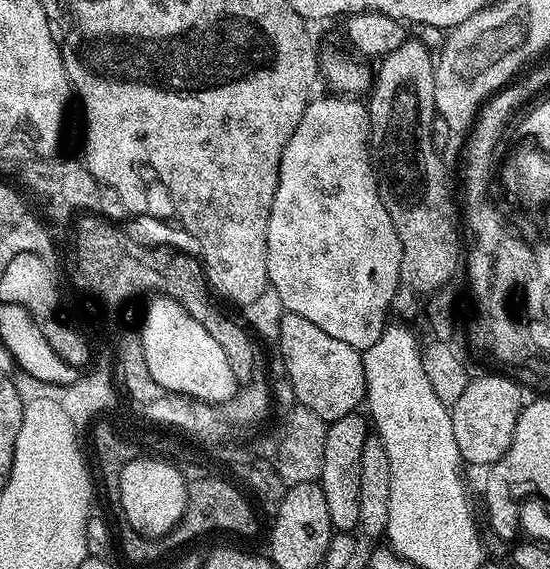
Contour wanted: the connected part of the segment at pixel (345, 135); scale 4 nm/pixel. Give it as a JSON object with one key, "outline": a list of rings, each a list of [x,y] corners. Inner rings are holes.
{"outline":[[[327,94],[321,99],[316,97],[309,102],[308,108],[302,113],[302,121],[298,121],[298,129],[294,129],[294,133],[282,153],[280,176],[268,222],[268,282],[271,290],[276,291],[278,297],[282,297],[282,305],[287,314],[306,317],[306,321],[318,325],[318,329],[322,329],[322,333],[330,333],[330,337],[338,337],[338,341],[346,341],[346,345],[363,353],[366,349],[370,349],[370,345],[374,345],[374,341],[378,341],[384,336],[386,320],[389,318],[389,316],[387,317],[388,306],[391,305],[396,291],[401,290],[402,241],[398,237],[394,221],[380,196],[378,171],[374,166],[373,152],[370,150],[367,106],[359,98],[347,94]]]}

